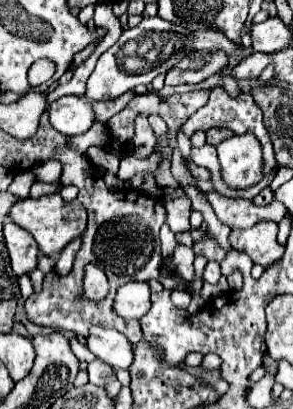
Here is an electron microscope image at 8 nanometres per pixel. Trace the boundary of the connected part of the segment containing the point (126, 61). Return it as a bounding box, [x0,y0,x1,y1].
[83,17,247,103]

